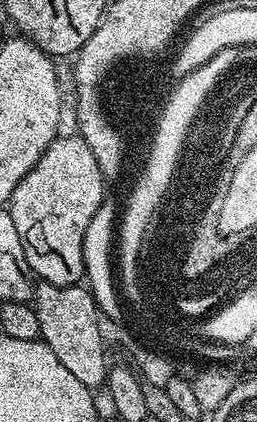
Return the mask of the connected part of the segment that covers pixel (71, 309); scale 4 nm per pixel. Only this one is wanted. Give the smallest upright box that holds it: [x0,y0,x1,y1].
[32,281,108,390]

